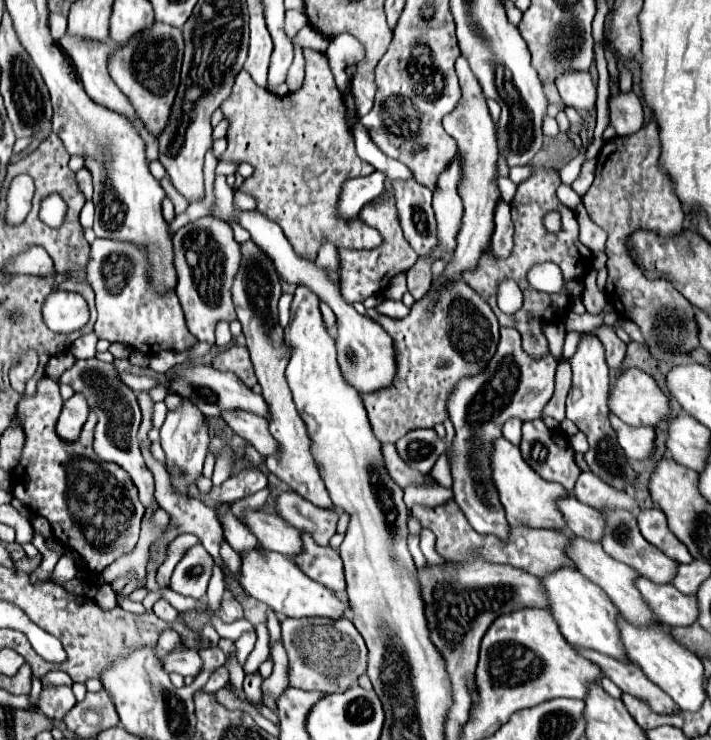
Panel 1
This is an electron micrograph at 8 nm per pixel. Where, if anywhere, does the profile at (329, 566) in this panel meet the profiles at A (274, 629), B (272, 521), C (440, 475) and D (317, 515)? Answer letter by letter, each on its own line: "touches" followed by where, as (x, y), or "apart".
A: apart
B: touches (301, 545)
C: apart
D: touches (314, 539)

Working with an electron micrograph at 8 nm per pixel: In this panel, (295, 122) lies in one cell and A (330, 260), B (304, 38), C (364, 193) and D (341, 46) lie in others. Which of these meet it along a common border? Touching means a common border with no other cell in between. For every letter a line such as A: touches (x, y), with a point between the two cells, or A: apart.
A: touches (321, 244)
B: touches (314, 49)
C: touches (340, 193)
D: touches (333, 74)

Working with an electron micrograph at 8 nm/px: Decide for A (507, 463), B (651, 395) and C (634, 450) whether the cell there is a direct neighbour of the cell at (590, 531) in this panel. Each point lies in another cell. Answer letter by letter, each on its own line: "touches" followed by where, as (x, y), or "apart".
A: touches (560, 510)
B: apart
C: apart

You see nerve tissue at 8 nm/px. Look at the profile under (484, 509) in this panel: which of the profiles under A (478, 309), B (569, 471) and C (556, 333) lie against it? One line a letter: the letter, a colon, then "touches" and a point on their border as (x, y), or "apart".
A: touches (472, 374)
B: touches (532, 419)
C: touches (553, 355)

